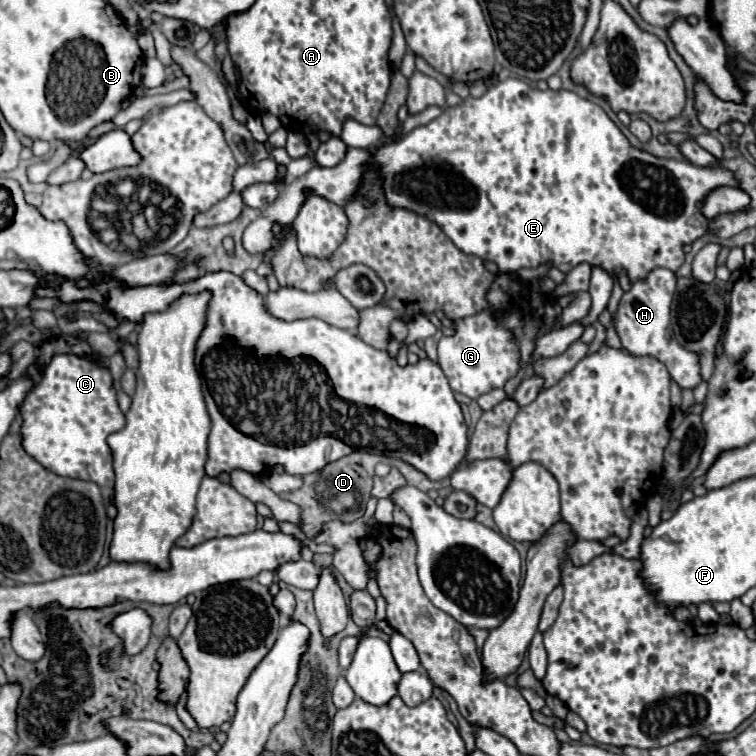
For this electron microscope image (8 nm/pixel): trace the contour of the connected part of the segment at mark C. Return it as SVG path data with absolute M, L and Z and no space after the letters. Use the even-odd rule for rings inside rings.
M73 354L53 356L51 364L43 370L43 378L21 404L21 436L23 448L47 470L81 478L113 488L113 454L107 446L107 436L125 426L125 416L117 406L113 378L107 368L95 364L93 358L77 358Z

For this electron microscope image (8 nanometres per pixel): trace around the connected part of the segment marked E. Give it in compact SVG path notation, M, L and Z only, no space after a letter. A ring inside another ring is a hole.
M507 78L503 82L497 82L493 84L481 98L465 98L463 104L459 106L453 106L453 108L445 108L441 112L439 118L431 120L429 124L425 126L419 126L415 130L411 130L409 134L405 134L399 142L389 142L389 144L383 144L381 148L377 150L359 150L359 148L347 148L347 154L345 158L333 166L333 168L321 168L321 166L315 166L311 168L303 178L293 178L285 184L285 188L281 190L281 196L255 220L247 226L247 230L243 233L243 247L249 254L259 254L263 256L267 250L273 250L275 246L281 244L281 240L277 240L275 232L273 232L273 226L279 224L283 228L283 234L289 236L291 234L291 226L293 226L293 220L297 218L297 214L301 212L301 206L305 204L309 192L321 196L321 198L327 198L329 202L335 202L339 206L343 206L345 202L351 200L353 192L357 190L357 184L361 180L361 174L363 174L363 164L373 160L375 164L381 166L381 174L385 178L383 182L383 188L385 188L385 194L387 194L387 200L391 206L399 206L399 208L407 208L407 210L413 210L417 214L423 214L425 218L433 220L435 224L439 224L439 228L451 238L451 242L463 250L465 254L475 254L483 260L489 260L489 262L495 262L499 266L499 272L507 272L507 274L515 274L517 270L521 268L537 268L541 264L553 264L555 268L559 268L561 272L569 272L571 268L575 268L577 264L581 262L587 262L591 266L601 266L603 270L607 272L619 272L619 270L627 270L629 272L629 278L631 282L633 280L639 280L639 278L645 278L653 268L669 268L673 272L677 272L683 264L683 246L685 244L691 244L693 240L697 240L699 236L703 236L707 232L707 218L701 216L699 208L703 204L703 198L717 186L737 186L733 174L729 170L723 170L721 166L713 166L713 168L701 168L701 166L695 166L691 162L681 162L681 160L667 160L667 158L657 158L649 152L643 152L643 150L637 150L629 144L629 140L623 136L623 132L615 126L615 122L605 114L605 110L595 104L595 102L589 102L585 98L579 98L575 92L567 92L567 90L537 90L537 88L531 88L527 82L523 82L521 78Z

